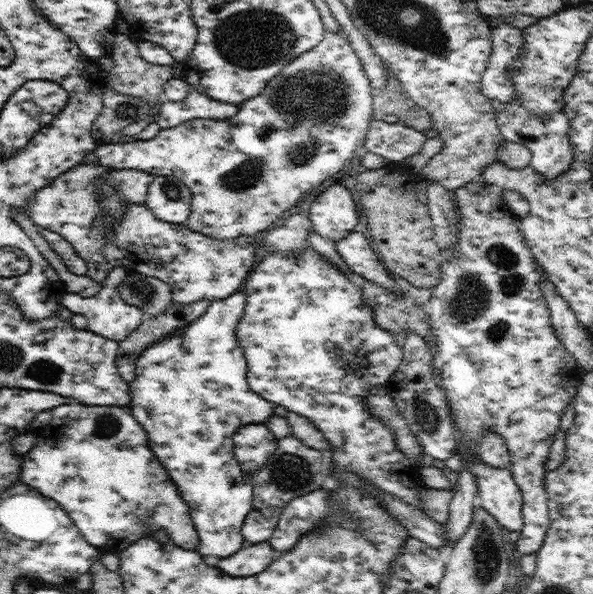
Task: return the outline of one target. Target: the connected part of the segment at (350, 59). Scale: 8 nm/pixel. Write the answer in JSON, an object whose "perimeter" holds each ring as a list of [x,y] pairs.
{"perimeter":[[[325,29],[323,41],[317,47],[310,49],[310,51],[305,51],[296,59],[292,59],[290,63],[286,63],[286,67],[282,67],[282,71],[266,83],[262,93],[252,97],[252,99],[248,99],[248,102],[244,101],[239,106],[238,113],[231,118],[222,119],[222,121],[210,118],[190,119],[176,127],[170,127],[170,129],[159,129],[158,135],[154,139],[148,139],[148,141],[134,139],[130,142],[100,145],[96,147],[93,153],[98,157],[97,162],[99,164],[110,169],[136,169],[147,171],[155,177],[171,174],[179,178],[190,188],[192,193],[191,213],[186,222],[192,230],[220,239],[234,239],[240,235],[254,236],[258,231],[268,231],[268,228],[272,227],[278,219],[281,219],[286,211],[291,211],[291,208],[299,203],[300,197],[306,191],[310,191],[313,187],[320,185],[329,177],[334,177],[341,169],[349,167],[349,162],[356,157],[356,152],[364,151],[366,135],[368,135],[372,119],[372,88],[370,79],[366,77],[366,71],[362,67],[360,57],[356,55],[356,51],[352,50],[344,35]]]}

